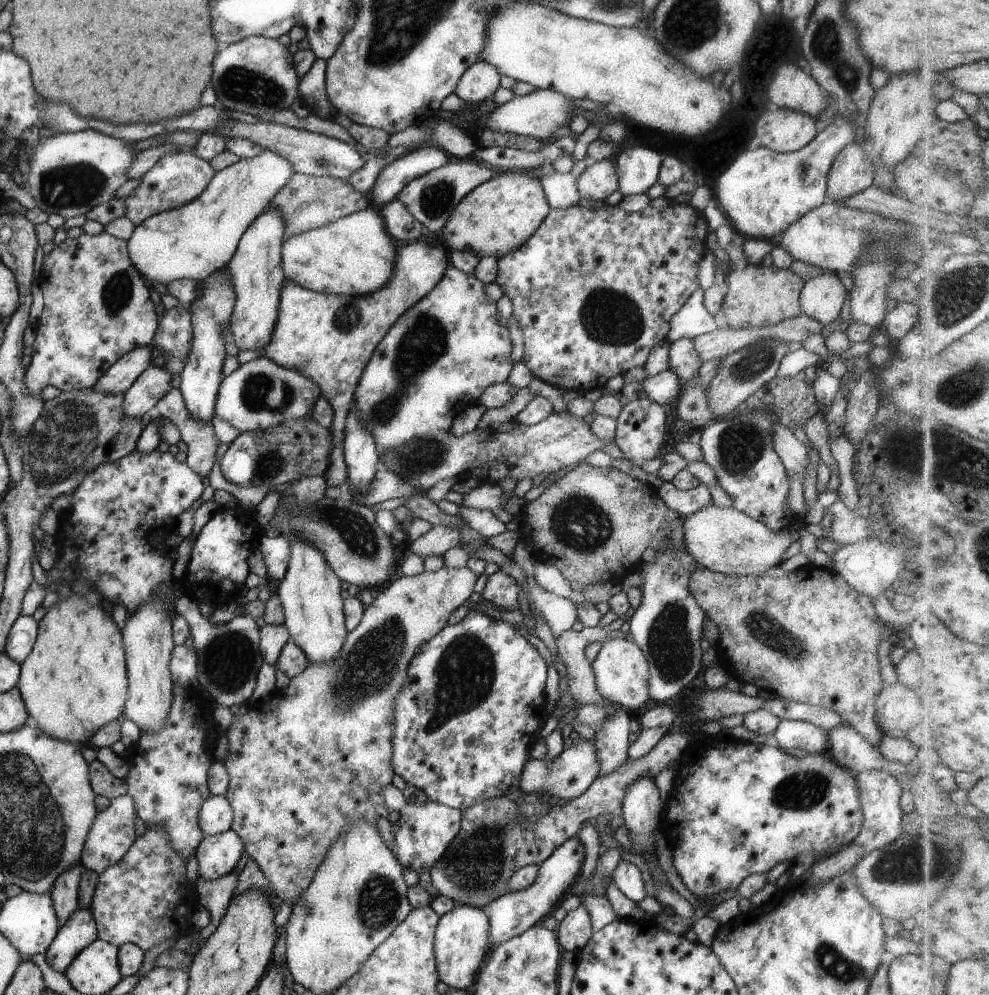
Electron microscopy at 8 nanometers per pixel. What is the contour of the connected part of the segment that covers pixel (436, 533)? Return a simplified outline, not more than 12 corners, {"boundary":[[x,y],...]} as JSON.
{"boundary":[[432,526],[409,544],[425,560],[459,545],[459,528]]}

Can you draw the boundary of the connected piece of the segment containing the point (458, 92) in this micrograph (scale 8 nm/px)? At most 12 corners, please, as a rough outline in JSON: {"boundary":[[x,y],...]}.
{"boundary":[[485,60],[465,69],[454,94],[464,103],[492,98],[500,74]]}

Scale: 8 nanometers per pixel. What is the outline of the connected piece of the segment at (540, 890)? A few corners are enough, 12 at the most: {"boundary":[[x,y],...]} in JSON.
{"boundary":[[569,836],[525,890],[491,900],[489,945],[549,916],[582,871],[583,844]]}

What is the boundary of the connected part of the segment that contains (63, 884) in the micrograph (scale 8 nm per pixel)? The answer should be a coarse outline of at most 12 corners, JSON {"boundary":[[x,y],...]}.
{"boundary":[[81,864],[61,872],[49,892],[57,928],[77,910]]}

